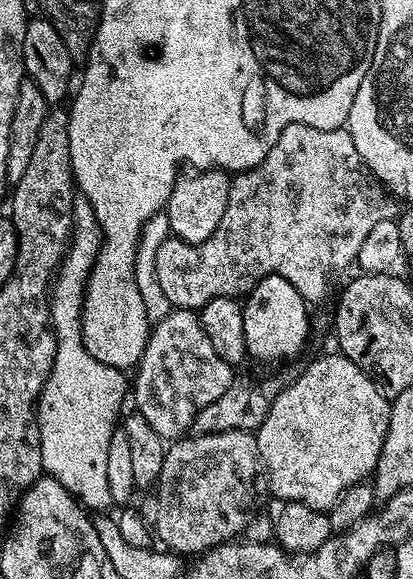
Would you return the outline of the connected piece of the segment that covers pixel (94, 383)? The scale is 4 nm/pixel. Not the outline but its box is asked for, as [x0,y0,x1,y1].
[37,202,129,509]

